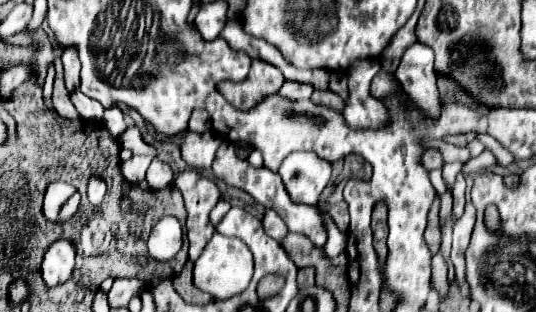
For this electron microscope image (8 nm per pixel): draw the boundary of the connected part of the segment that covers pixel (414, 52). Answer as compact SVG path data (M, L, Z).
M411 44L401 56L401 64L395 76L421 114L427 114L431 118L439 116L441 104L437 90L437 74L433 68L433 50L427 44Z

